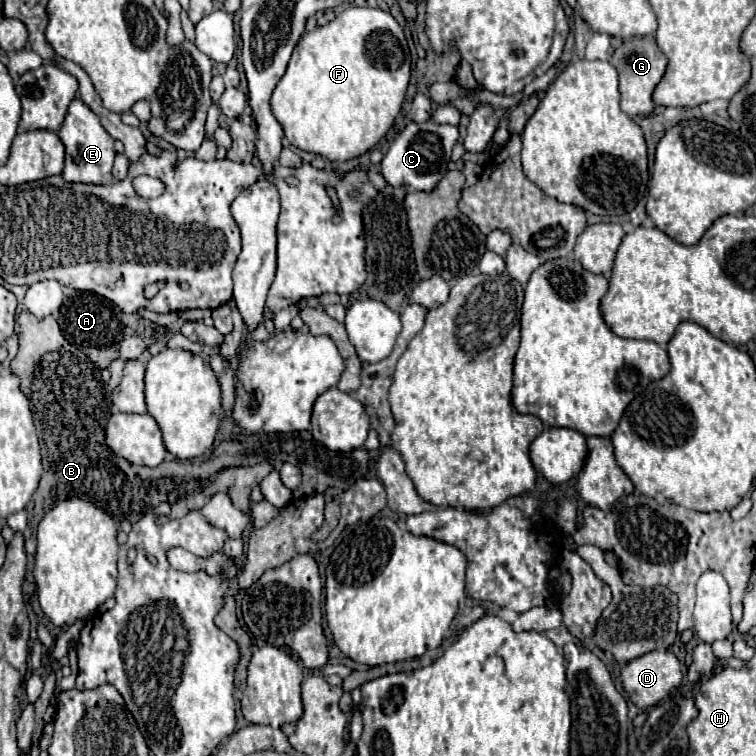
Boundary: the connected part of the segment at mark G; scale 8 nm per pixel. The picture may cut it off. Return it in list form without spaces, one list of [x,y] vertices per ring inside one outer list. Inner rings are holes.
[[[641,36],[641,38],[629,38],[623,40],[623,44],[613,52],[611,64],[619,72],[619,92],[621,92],[621,110],[627,116],[647,116],[653,112],[655,104],[651,100],[651,94],[657,86],[657,82],[663,78],[667,68],[665,54],[657,48],[655,36]]]

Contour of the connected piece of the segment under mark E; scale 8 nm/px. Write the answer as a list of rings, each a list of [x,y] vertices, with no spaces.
[[[73,100],[69,104],[63,126],[57,134],[65,144],[63,178],[67,182],[87,182],[87,184],[109,184],[109,182],[113,182],[113,174],[111,174],[113,158],[115,158],[113,138],[107,134],[107,130],[101,126],[99,116],[93,114],[87,104],[83,104],[81,100]]]

